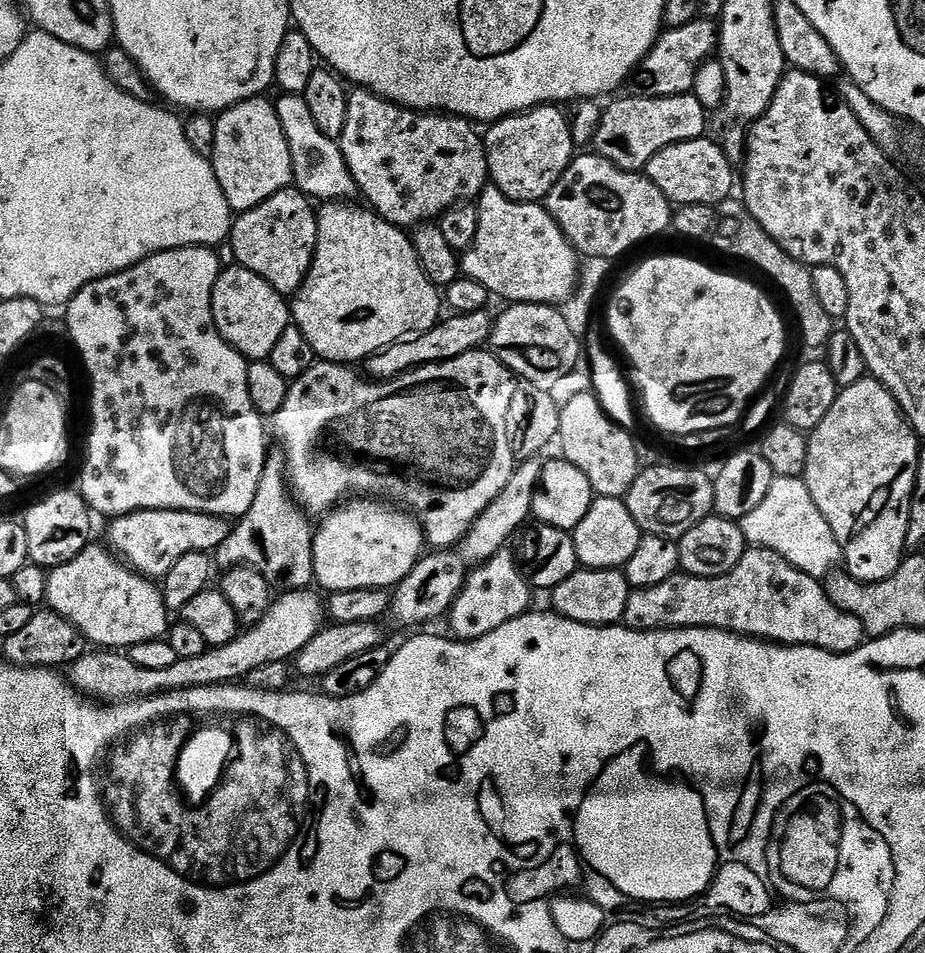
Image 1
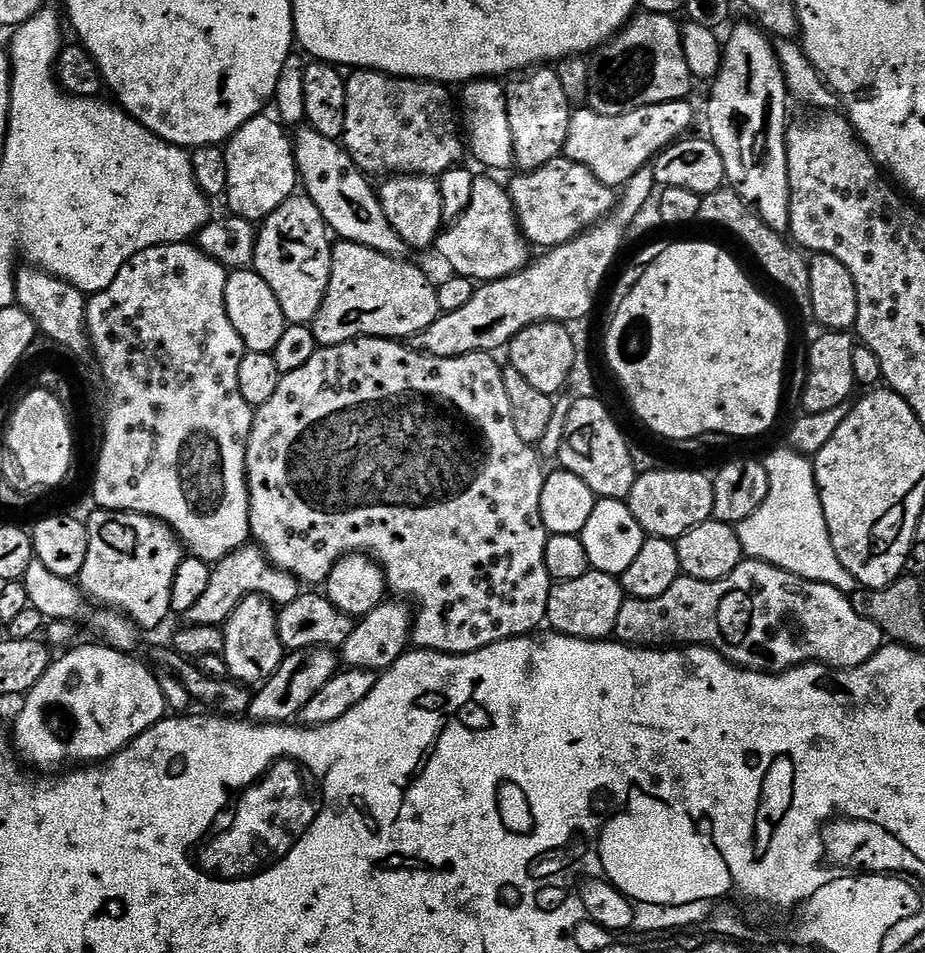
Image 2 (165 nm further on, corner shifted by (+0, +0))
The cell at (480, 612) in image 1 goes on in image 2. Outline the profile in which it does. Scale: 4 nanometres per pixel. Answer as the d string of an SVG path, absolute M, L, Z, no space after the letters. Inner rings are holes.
M365 336L358 340L351 340L345 344L335 344L329 348L323 346L317 347L314 358L306 362L299 370L285 372L278 382L278 390L274 390L274 398L266 402L261 408L255 409L252 418L252 429L248 439L248 449L246 450L246 474L248 475L248 530L251 539L255 541L264 555L268 557L269 562L276 568L281 568L284 572L289 572L291 576L296 577L304 586L320 586L327 581L330 570L344 556L370 556L384 570L384 583L389 593L397 592L400 596L409 596L416 600L420 607L420 613L417 611L412 625L411 643L417 649L430 652L449 652L452 656L461 656L464 652L473 652L482 650L491 644L497 644L503 640L513 640L519 636L526 636L537 631L539 624L543 625L548 618L548 599L550 590L554 583L552 575L546 570L546 542L550 533L542 522L542 486L546 475L546 468L543 468L542 457L533 445L522 442L518 438L518 430L514 426L512 417L512 407L510 406L510 394L506 394L506 382L504 381L504 368L502 364L496 361L495 355L486 352L471 352L465 356L455 356L454 358L438 358L429 356L419 350L407 348L407 343L401 342L396 338L381 338L378 336Z

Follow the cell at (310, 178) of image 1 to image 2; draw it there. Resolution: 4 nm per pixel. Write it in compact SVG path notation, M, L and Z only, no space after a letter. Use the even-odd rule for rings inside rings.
M301 127L297 132L300 133L294 136L294 151L298 180L314 206L322 210L322 218L329 229L340 240L349 240L387 256L403 257L406 246L402 238L398 238L394 226L390 226L373 181L352 161L348 149L330 138L322 138L322 134L310 127Z

